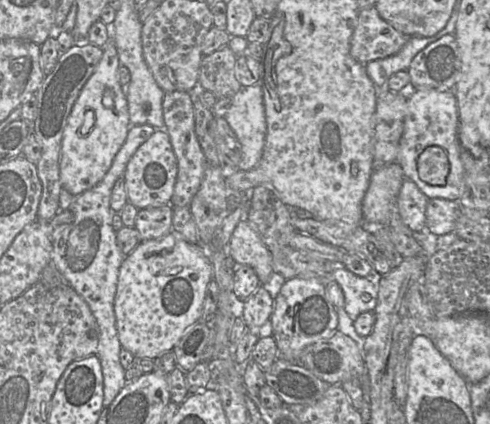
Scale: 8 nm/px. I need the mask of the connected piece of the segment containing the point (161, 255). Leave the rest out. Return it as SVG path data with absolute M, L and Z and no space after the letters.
M173 231L159 239L140 241L120 266L114 312L118 338L136 358L155 359L167 351L173 351L188 328L198 322L203 313L203 304L208 283L213 279L210 253L202 244L192 244Z

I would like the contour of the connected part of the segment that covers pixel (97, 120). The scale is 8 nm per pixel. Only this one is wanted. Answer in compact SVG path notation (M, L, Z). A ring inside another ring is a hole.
M109 40L103 47L103 54L95 71L82 87L68 117L63 132L59 162L60 182L62 189L75 197L91 189L102 180L111 167L114 157L124 144L131 127L126 98L126 87L122 87L118 79L119 67L120 62L117 49L114 42Z

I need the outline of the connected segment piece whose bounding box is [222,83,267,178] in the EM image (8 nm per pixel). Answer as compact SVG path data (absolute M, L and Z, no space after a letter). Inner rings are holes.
M256 83L252 86L242 87L232 98L231 107L223 118L232 128L242 145L242 157L238 165L222 165L222 173L227 178L237 171L249 171L253 169L262 157L267 134L267 123L261 85Z

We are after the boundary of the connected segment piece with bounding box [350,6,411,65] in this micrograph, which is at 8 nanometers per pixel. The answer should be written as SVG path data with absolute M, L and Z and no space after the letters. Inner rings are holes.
M374 6L359 10L350 41L350 54L361 64L397 53L407 36L382 19Z

